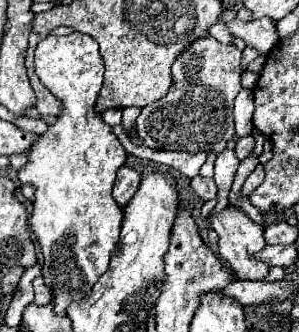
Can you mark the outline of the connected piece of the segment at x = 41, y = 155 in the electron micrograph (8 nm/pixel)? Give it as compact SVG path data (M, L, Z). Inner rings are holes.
M71 32L69 36L45 36L35 48L35 74L61 102L61 112L57 114L57 120L33 142L27 154L27 164L17 172L17 178L21 184L31 184L35 188L31 228L43 252L43 280L53 292L55 312L65 314L71 300L83 298L87 294L87 284L95 284L107 270L109 258L117 248L123 214L113 200L111 190L117 170L127 160L127 152L111 132L111 126L105 124L101 114L95 110L95 100L103 84L103 60L97 42L91 36L81 32Z

